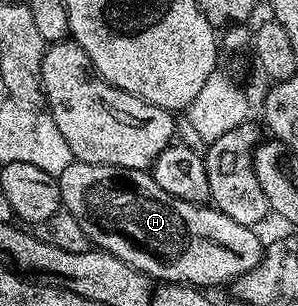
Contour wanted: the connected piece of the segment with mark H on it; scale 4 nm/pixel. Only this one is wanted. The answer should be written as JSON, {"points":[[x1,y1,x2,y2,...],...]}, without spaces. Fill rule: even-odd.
{"points":[[72,159,71,164,65,166,65,170,57,179,59,182,59,199,62,207,69,214,73,214,73,218,77,218,77,223,81,226,81,230,85,230,88,241,98,251,108,252,117,258,121,258,121,262,133,266,138,272,143,272,152,281,166,282,168,284,190,284,198,286,203,290,211,290,214,284,230,285,241,274,245,274,253,266,257,266,257,262,263,257,265,244,264,241,259,241,257,234,259,232,254,227,247,227,241,225,240,222,233,222,233,218,229,218,229,214,219,211,214,206,185,202,181,198,170,196,165,190,161,190,161,186,157,186,157,182,151,177,150,171,142,168,122,168,121,166,113,166,112,164,90,164,84,160]]}

